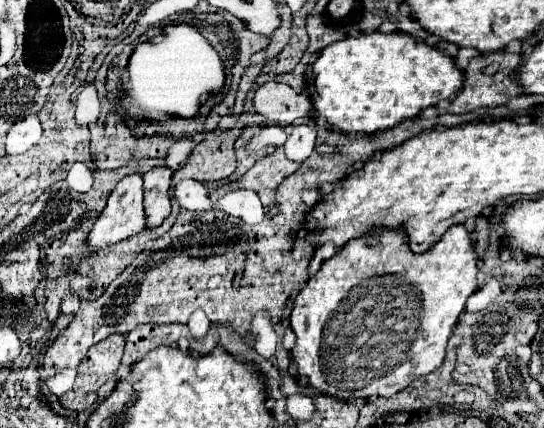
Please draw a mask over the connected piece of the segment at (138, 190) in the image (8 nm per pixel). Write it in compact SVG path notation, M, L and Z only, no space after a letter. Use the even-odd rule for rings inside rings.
M130 174L130 176L126 176L118 182L118 186L112 190L112 194L108 198L106 208L96 218L92 230L86 238L86 244L88 244L86 254L94 254L100 248L122 242L122 240L138 234L138 232L142 232L144 228L146 228L146 224L144 224L144 206L142 206L142 176L140 174Z

